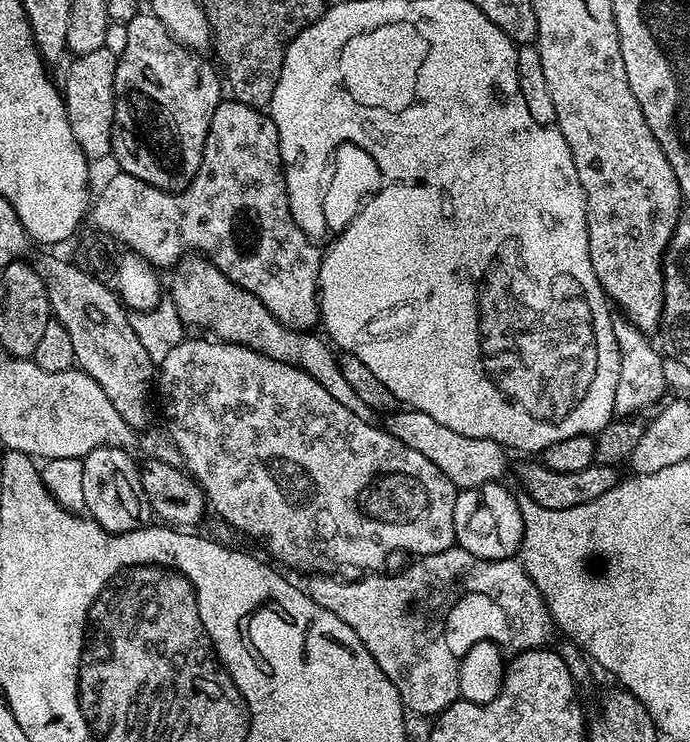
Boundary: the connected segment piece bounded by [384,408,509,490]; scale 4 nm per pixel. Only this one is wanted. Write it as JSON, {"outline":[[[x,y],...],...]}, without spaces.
{"outline":[[[409,408],[399,410],[399,413],[393,411],[385,417],[385,431],[398,438],[403,445],[430,459],[434,466],[438,466],[450,478],[457,489],[479,488],[488,482],[499,481],[507,470],[509,453],[503,445],[494,443],[492,439],[468,438],[464,434],[455,433],[450,427],[435,421],[430,414],[422,411]]]}

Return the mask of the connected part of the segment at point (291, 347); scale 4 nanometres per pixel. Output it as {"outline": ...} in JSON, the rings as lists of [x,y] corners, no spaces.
{"outline":[[[185,255],[175,265],[172,274],[168,296],[186,326],[206,328],[214,332],[219,341],[243,344],[245,348],[260,351],[274,361],[297,365],[310,373],[323,389],[329,391],[351,413],[354,408],[360,408],[360,404],[365,404],[354,390],[350,390],[340,371],[335,351],[322,336],[320,338],[316,336],[317,333],[287,328],[278,323],[260,299],[227,279],[207,257]]]}

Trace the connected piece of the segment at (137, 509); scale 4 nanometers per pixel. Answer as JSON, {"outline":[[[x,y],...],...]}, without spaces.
{"outline":[[[96,448],[82,459],[82,498],[87,515],[95,520],[100,527],[108,532],[133,532],[139,528],[151,525],[154,513],[146,498],[146,490],[142,490],[142,478],[137,461],[132,461],[133,453],[126,448]]]}

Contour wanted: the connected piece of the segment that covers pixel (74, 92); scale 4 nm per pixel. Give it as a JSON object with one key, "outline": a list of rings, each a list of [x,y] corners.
{"outline":[[[105,47],[90,50],[90,54],[77,56],[71,62],[62,83],[62,95],[70,130],[78,138],[89,161],[96,162],[103,156],[112,156],[112,129],[116,126],[114,118],[114,74],[118,56]]]}

